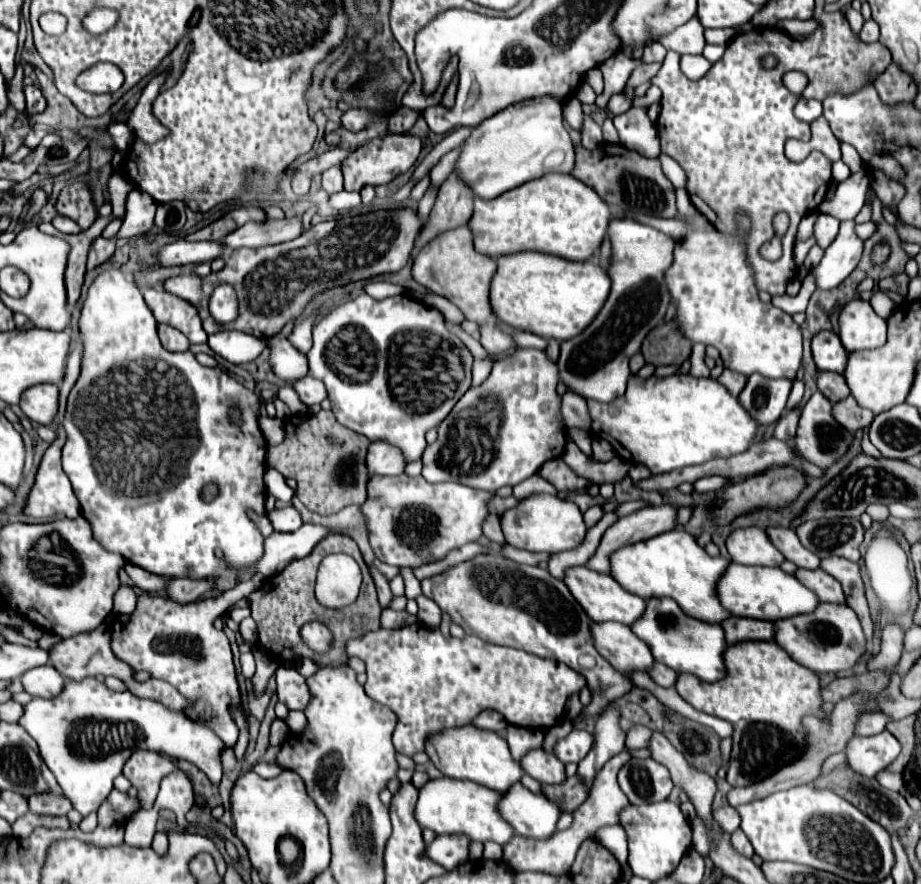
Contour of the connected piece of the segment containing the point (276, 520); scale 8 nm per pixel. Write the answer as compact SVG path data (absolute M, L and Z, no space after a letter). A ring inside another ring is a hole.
M293 506L275 508L275 510L267 512L267 516L271 518L271 524L277 532L295 532L303 526L303 518Z

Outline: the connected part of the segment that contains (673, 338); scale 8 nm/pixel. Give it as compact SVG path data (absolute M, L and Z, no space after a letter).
M673 320L653 328L641 346L647 364L653 366L681 366L689 354L691 344L677 336L677 328L673 328Z

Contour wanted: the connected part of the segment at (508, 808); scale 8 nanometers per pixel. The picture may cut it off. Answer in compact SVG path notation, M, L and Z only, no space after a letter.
M515 784L501 802L501 814L517 828L517 834L533 840L547 840L557 832L561 810L543 794L533 794L523 784Z

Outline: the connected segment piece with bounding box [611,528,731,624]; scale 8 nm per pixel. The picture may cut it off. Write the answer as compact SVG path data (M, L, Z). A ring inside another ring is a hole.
M679 528L663 532L651 540L625 546L611 556L611 576L629 592L641 596L643 600L673 598L687 616L709 624L721 624L731 618L729 610L723 608L717 596L717 582L725 574L727 566L727 558L709 556L691 534Z

